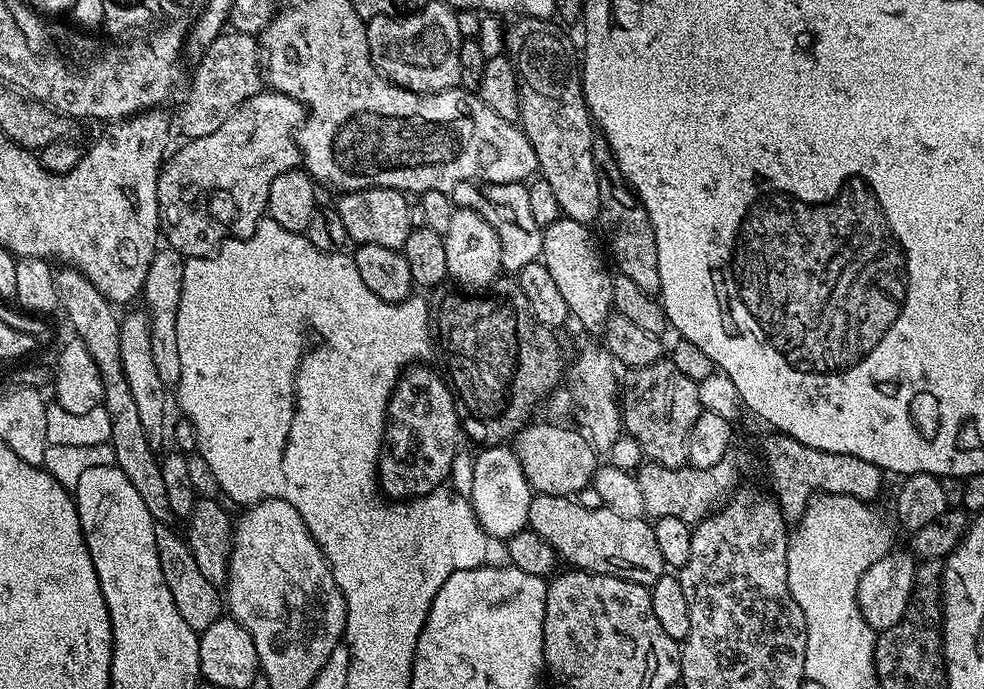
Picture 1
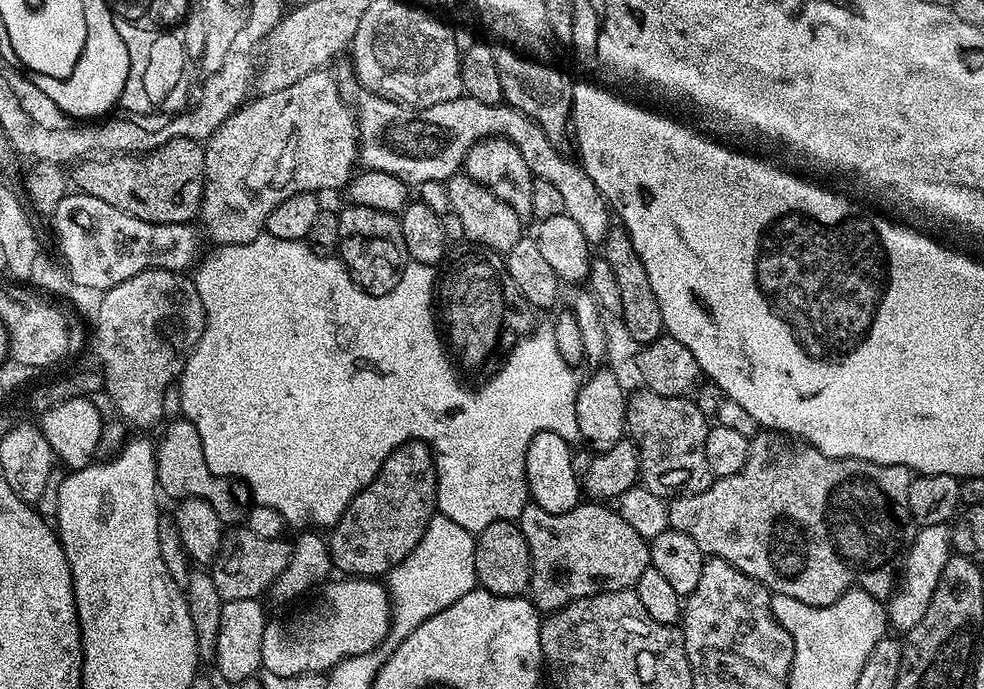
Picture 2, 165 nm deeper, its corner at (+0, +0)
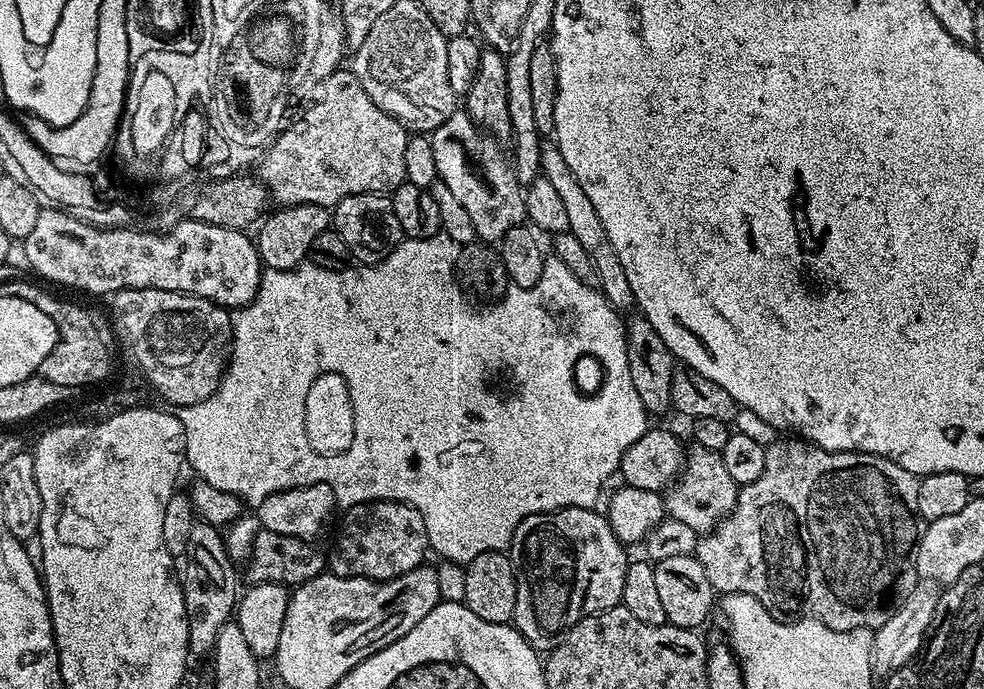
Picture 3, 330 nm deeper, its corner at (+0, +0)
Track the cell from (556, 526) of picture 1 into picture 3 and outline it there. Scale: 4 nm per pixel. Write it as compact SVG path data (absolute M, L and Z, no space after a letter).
M562 508L523 518L514 530L506 555L516 575L512 620L526 642L541 654L553 652L579 620L617 607L622 601L622 586L626 586L626 570L630 563L630 556L624 551L626 545L615 536L607 515L596 508Z

